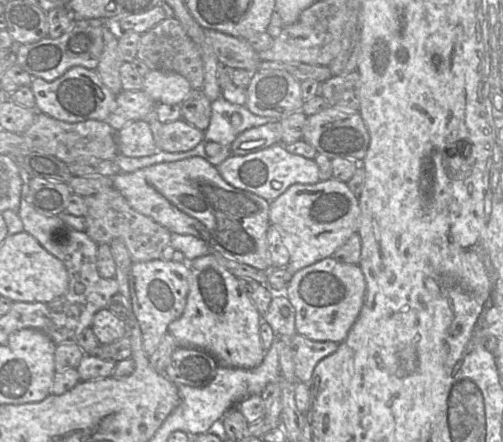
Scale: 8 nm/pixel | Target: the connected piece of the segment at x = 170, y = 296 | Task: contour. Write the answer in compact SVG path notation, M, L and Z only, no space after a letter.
M156 259L133 262L131 274L138 301L136 318L142 332L144 351L150 356L168 332L168 325L185 311L191 271L187 263Z

